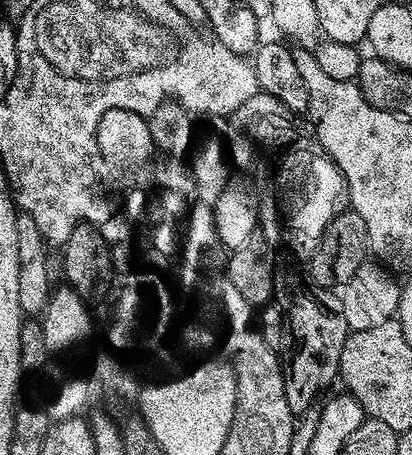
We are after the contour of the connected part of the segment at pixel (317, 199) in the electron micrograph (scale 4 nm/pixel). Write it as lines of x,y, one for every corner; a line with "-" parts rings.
258,93
250,97
246,103
239,105
239,109
235,109
233,114
228,116
227,123
229,123
229,143
227,139
227,155
231,160
232,166
237,167
238,172
244,173
255,184
256,190
259,192
259,231
266,239
276,241
278,244
286,243
295,254
298,255
302,261
308,261
313,258
315,249
319,245
319,241
323,237
323,233
327,229
327,225
332,221
334,215
339,210
339,204
342,202
343,196
346,194
345,178
341,175
341,170
335,166
333,160
330,159
327,152
321,148
321,142
318,141
317,136
314,135
312,126
302,116
296,115
291,109
287,109
287,105
283,105
279,101
275,101
275,97
264,93

